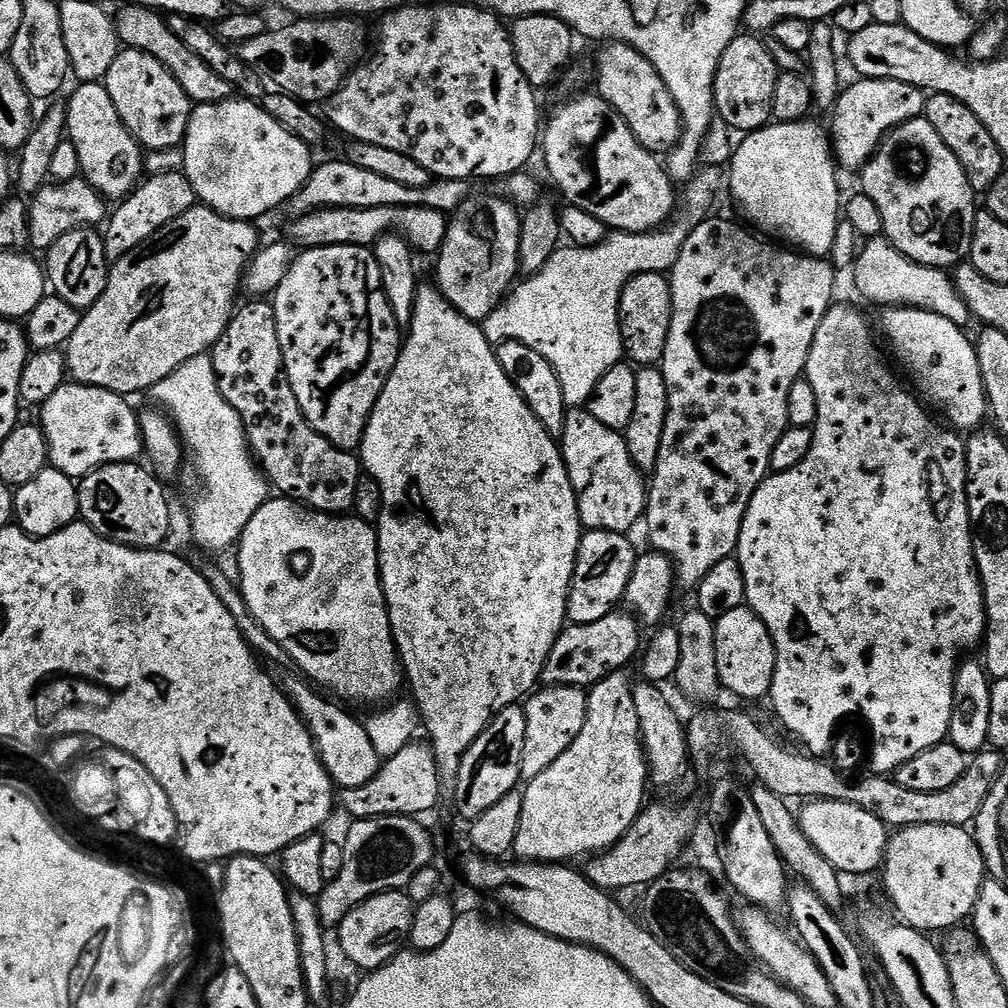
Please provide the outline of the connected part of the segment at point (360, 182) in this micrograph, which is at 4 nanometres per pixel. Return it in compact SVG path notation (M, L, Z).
M346 158L328 160L325 164L317 163L313 167L310 178L302 186L297 196L292 197L290 208L296 216L304 216L308 212L317 212L320 208L401 208L402 206L422 206L430 210L438 210L445 214L455 213L466 199L465 181L433 179L424 188L398 186L391 178L382 178L371 170L362 170L362 166L354 166Z

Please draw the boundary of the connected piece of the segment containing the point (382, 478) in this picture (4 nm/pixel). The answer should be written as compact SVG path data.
M421 283L416 289L416 297L414 298L414 310L412 311L412 321L406 325L406 335L403 337L400 345L400 353L396 359L394 370L390 374L390 378L386 382L386 386L382 390L382 394L378 398L378 402L374 406L374 410L368 419L368 425L364 428L364 438L360 441L358 449L359 459L362 461L362 468L365 473L368 472L376 479L376 484L380 487L380 496L384 499L384 509L380 512L380 524L378 523L378 539L380 542L380 585L384 588L384 601L388 604L388 621L392 627L392 640L396 644L396 654L402 665L403 675L406 677L406 684L412 687L411 699L414 701L414 707L418 713L419 719L422 721L422 728L428 731L430 739L431 752L437 760L438 778L440 779L440 791L445 797L455 797L456 794L456 779L460 774L460 767L462 766L462 758L470 750L470 746L474 746L474 742L478 738L478 734L482 734L482 730L486 730L486 726L492 720L493 716L502 711L504 708L510 708L519 705L541 683L540 675L546 666L546 658L550 654L550 650L554 646L554 642L560 637L560 633L566 627L568 620L568 591L572 585L572 575L576 569L576 555L580 549L580 538L582 535L582 525L580 522L580 511L578 510L578 502L574 494L574 486L568 477L568 471L564 465L564 456L560 452L560 445L553 438L551 434L544 429L542 422L538 422L538 418L534 418L534 414L530 410L530 406L526 406L526 402L521 398L519 390L517 390L510 382L510 378L506 378L506 374L502 370L502 366L496 357L496 350L486 338L483 327L477 321L466 318L460 313L451 302L443 294L440 289L433 286L431 283Z

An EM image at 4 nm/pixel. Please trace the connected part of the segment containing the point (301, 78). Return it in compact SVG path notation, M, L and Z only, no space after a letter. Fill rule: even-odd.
M296 18L291 22L293 24L284 24L273 32L272 29L266 30L258 34L258 38L250 38L250 42L239 45L239 58L275 91L290 94L303 105L323 105L331 100L352 69L365 59L364 43L370 40L370 36L364 33L360 25L363 23L356 18Z

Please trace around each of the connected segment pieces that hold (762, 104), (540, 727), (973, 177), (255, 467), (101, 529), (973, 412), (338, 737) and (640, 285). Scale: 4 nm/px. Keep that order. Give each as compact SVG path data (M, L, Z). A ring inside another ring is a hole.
M752 34L737 35L726 46L712 84L715 115L719 119L721 116L739 134L758 131L772 120L774 86L780 73L763 39Z
M544 686L533 691L523 701L522 707L526 718L526 746L522 746L520 778L527 782L538 778L538 774L545 770L550 770L550 766L554 766L554 762L558 762L558 758L562 758L562 754L570 750L574 738L582 734L588 713L588 692L574 686Z
M932 94L925 99L923 119L938 130L938 138L950 146L954 158L962 164L966 178L970 182L972 191L977 194L986 194L994 182L998 182L1000 175L1006 171L1006 157L998 150L998 142L990 138L990 130L978 122L974 110L970 110L962 102L950 98L946 94Z
M208 354L198 358L190 358L190 362L182 362L182 366L178 366L178 370L174 370L174 374L166 374L166 378L162 378L162 382L158 382L150 389L150 396L153 396L161 404L157 405L171 420L172 427L175 428L177 436L180 437L180 443L186 453L186 463L182 468L182 481L184 480L184 488L188 491L188 516L192 519L192 536L196 539L196 544L202 551L224 552L231 544L233 547L239 541L240 535L243 534L250 522L250 518L254 518L254 514L270 499L270 485L265 480L263 472L260 471L260 466L252 455L252 449L248 446L248 439L242 426L242 418L238 418L238 410L234 410L234 406L230 406L230 402L226 402L226 398L222 398L222 390L218 390L218 378L214 374L214 362L211 355Z
M139 463L107 464L95 468L89 476L79 481L80 494L79 519L90 525L99 536L105 536L115 544L125 544L128 548L156 550L168 536L172 528L172 508L168 505L168 496L164 493L165 485L147 467L139 468Z
M889 307L883 314L885 316L881 318L880 324L884 327L901 366L912 375L917 388L915 391L933 409L936 407L953 429L964 434L979 429L990 409L988 395L984 393L982 386L982 370L978 370L976 346L970 336L968 340L968 332L947 318L922 309Z
M300 680L290 681L288 688L286 684L286 695L295 704L296 711L311 732L316 750L320 753L320 762L331 776L333 785L341 789L366 786L382 765L382 757L374 750L374 742L370 742L367 727L361 721L359 724L350 713L343 712L338 705L328 704L329 697L319 696L311 683Z
M640 272L624 289L620 299L620 329L624 355L633 365L656 366L664 359L666 338L670 338L672 286L662 272Z

